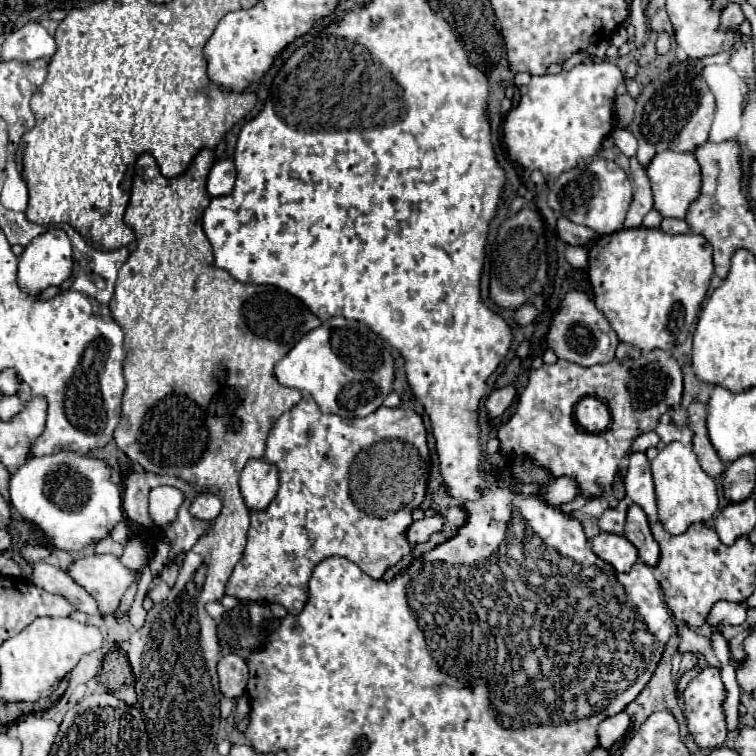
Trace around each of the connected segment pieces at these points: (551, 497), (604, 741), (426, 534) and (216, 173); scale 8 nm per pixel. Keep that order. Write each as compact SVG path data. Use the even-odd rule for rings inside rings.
M562 476L562 478L552 480L552 482L546 486L546 490L540 494L540 498L542 498L542 502L546 502L546 504L550 504L550 506L560 506L560 504L564 504L564 502L570 502L570 500L576 498L578 494L580 494L580 492L578 492L576 482L574 482L572 478Z
M620 712L616 716L606 718L600 726L598 726L598 746L602 748L610 748L618 738L624 736L624 732L630 726L630 716L626 712Z
M436 514L432 518L424 518L424 520L416 520L410 530L408 530L408 538L412 544L418 544L418 542L426 542L432 534L436 532L442 532L446 526L446 520L442 514Z
M220 160L212 166L210 176L208 176L208 194L212 198L216 196L226 196L232 192L236 180L236 168L232 160Z

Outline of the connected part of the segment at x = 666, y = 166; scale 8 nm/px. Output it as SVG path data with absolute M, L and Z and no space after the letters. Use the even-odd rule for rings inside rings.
M666 150L662 154L656 154L646 168L650 186L652 186L652 196L654 196L654 210L660 212L662 218L684 218L690 204L700 196L700 166L694 158L694 154L682 154L674 150Z

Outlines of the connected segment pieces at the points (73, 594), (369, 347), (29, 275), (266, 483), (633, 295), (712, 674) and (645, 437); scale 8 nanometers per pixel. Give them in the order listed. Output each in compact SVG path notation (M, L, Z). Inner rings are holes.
M36 562L32 564L32 582L52 594L60 594L66 600L70 600L74 606L78 606L82 612L90 614L90 616L100 616L100 608L96 604L96 600L80 586L74 582L74 578L70 578L66 572L62 572L60 568L48 564L48 562Z
M330 318L316 330L308 332L278 364L276 364L276 378L282 386L296 388L300 392L308 392L320 412L324 414L338 414L342 418L364 418L376 412L386 396L392 392L394 384L394 358L384 346L384 340L374 334L366 324L346 318Z
M52 228L36 236L18 258L18 284L26 294L38 294L48 286L60 286L72 274L72 242L64 230Z
M250 460L240 474L240 494L248 510L266 510L278 492L278 470L264 460Z
M630 228L630 230L620 230L620 232L614 232L614 234L606 234L606 236L600 236L594 246L588 248L590 250L590 266L588 266L588 274L590 274L590 284L592 284L592 292L594 292L594 304L596 308L606 316L606 320L610 322L610 326L614 328L614 332L618 334L618 340L624 342L624 344L630 344L642 352L650 352L650 350L672 350L676 344L682 344L692 328L692 324L696 322L698 318L698 312L700 312L700 304L708 292L708 286L710 286L710 278L714 274L714 266L712 266L712 246L710 242L704 238L704 236L698 236L698 234L678 234L678 236L672 236L672 234L666 234L658 228Z
M706 666L702 668L686 686L682 692L684 698L684 714L688 720L688 730L694 738L694 742L700 748L720 748L726 740L726 716L724 716L724 700L726 700L726 688L720 678L720 668Z
M644 432L644 434L640 434L640 436L638 436L638 438L632 442L630 452L638 452L638 450L646 452L648 448L656 446L658 442L660 442L660 438L658 438L658 434L656 434L656 432Z

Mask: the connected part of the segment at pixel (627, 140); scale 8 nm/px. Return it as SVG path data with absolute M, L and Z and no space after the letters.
M616 128L612 140L614 140L614 144L616 144L628 158L632 158L632 156L636 154L636 148L638 148L638 146L636 146L636 138L634 138L634 134L632 134L628 128Z

